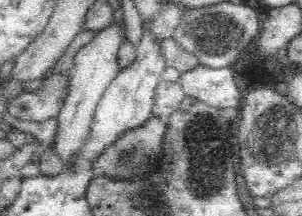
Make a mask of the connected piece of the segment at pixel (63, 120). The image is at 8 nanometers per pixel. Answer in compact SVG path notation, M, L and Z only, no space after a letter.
M111 22L105 29L96 32L96 36L88 45L79 49L75 55L75 67L71 70L71 85L64 106L56 115L58 126L52 141L52 151L58 158L66 162L78 151L82 141L89 135L93 113L101 99L102 92L120 72L118 54L123 41L123 30L119 24Z

